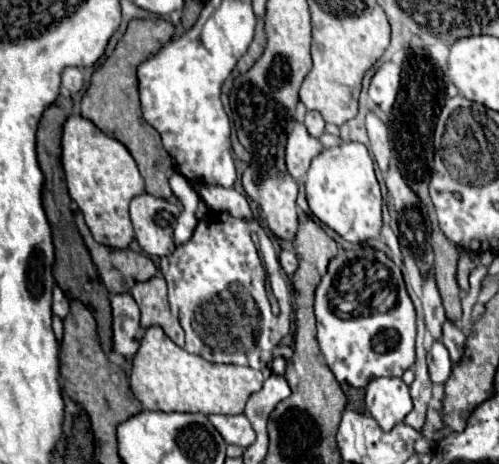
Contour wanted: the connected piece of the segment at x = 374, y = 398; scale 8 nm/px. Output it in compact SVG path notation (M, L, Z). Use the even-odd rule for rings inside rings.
M374 378L366 388L366 408L382 430L390 430L412 410L410 390L402 378Z

